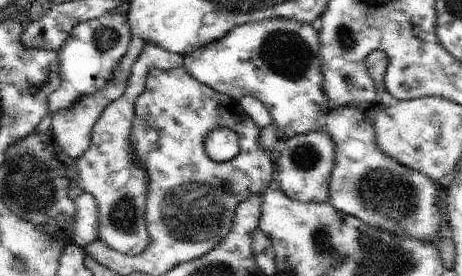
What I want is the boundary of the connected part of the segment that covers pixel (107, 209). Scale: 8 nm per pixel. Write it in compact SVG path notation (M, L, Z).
M147 43L140 50L137 61L132 65L129 79L127 80L127 89L125 93L112 101L102 112L94 125L91 136L91 147L79 158L74 160L77 165L79 185L84 192L90 193L95 197L97 207L99 207L99 237L97 240L103 241L105 245L109 245L111 249L135 257L145 251L149 241L149 233L145 227L145 199L147 199L147 173L143 167L139 167L137 163L133 163L133 147L131 147L131 127L135 117L135 103L137 98L145 91L146 79L151 69L159 69L159 71L171 71L184 65L184 57L174 54L173 52L161 49L155 43Z

